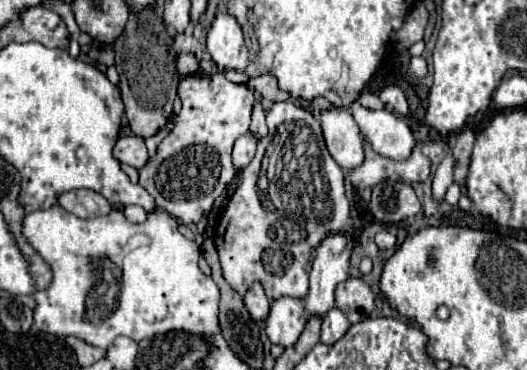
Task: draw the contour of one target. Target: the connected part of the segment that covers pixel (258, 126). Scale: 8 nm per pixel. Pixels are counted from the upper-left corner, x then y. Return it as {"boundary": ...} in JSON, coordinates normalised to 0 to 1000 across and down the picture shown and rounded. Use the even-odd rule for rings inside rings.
{"boundary":[[[493,268],[482,278],[482,305],[478,305],[474,354],[486,359],[490,376],[497,376],[501,359],[509,359],[509,349],[505,349],[505,295],[497,289],[497,273],[493,273]]]}

